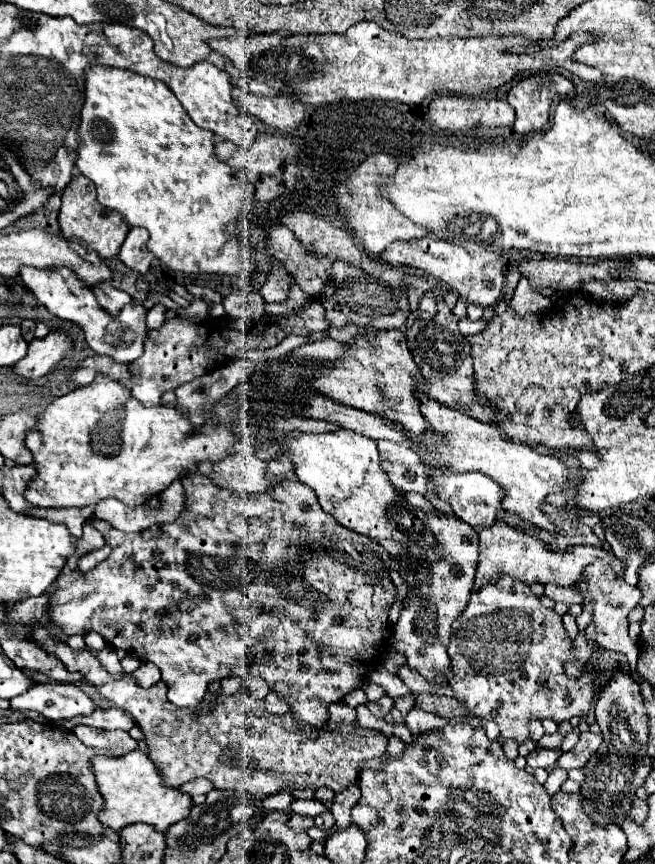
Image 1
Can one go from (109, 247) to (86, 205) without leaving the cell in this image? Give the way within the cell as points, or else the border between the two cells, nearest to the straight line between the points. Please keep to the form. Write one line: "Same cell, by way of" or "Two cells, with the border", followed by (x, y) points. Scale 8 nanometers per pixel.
Same cell, by way of (99, 227)

